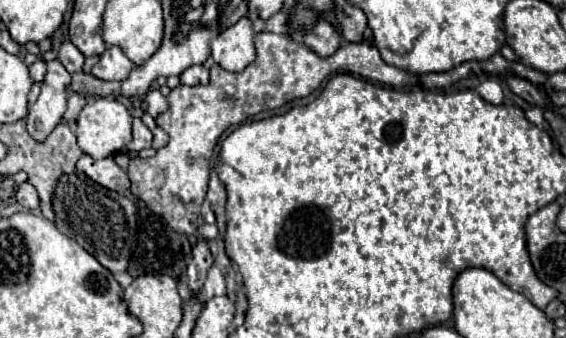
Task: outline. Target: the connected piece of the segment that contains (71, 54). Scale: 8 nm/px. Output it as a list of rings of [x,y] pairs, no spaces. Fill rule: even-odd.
[[[65,41],[59,49],[59,63],[69,71],[69,73],[75,73],[75,71],[81,71],[83,67],[83,53],[71,43],[71,41]]]

